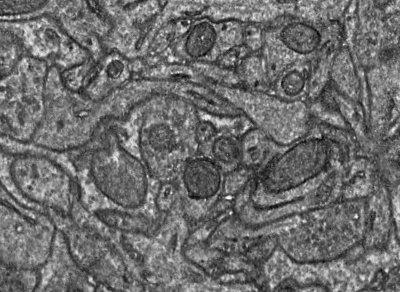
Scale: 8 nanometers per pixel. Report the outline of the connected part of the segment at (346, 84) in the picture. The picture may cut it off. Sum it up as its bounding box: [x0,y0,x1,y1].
[330,44,360,102]

